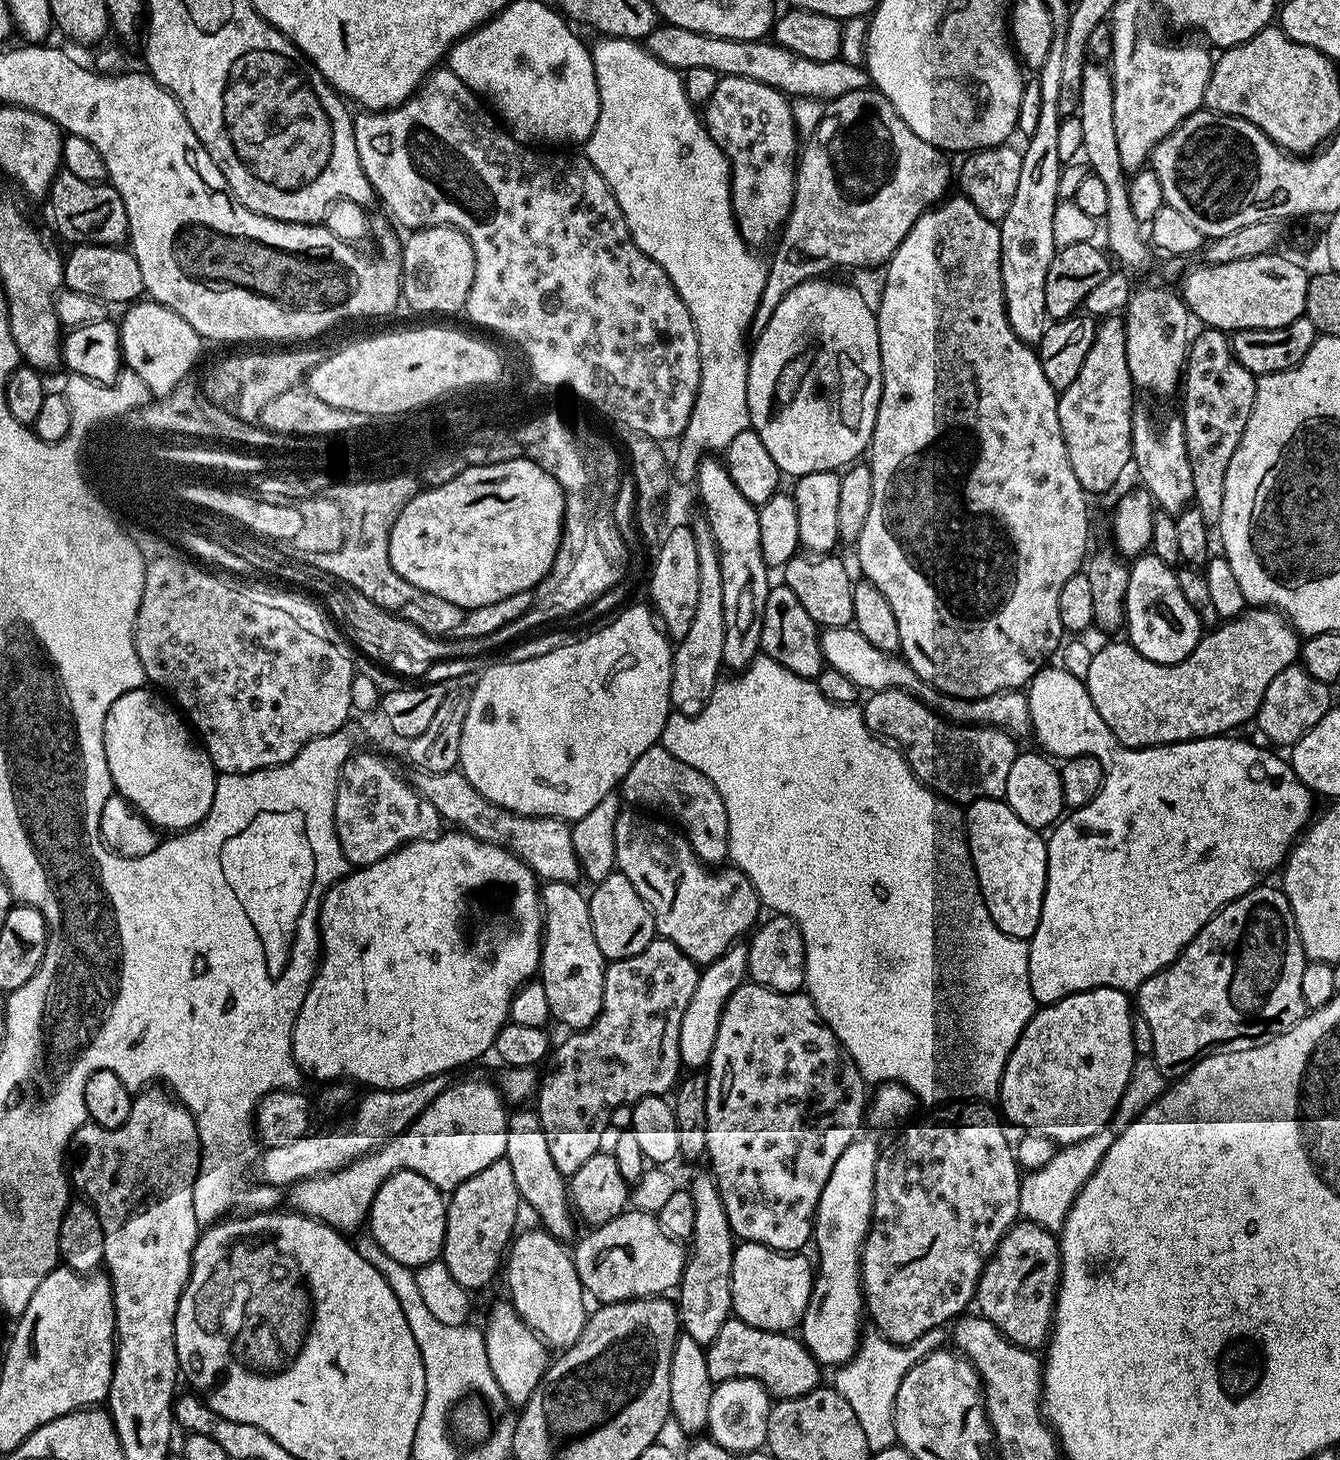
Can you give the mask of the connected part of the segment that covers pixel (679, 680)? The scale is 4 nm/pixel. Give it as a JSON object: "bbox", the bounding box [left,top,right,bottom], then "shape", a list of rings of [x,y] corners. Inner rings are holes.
{"bbox":[670,518,726,716],"shape":[[[700,518],[694,524],[694,531],[698,546],[698,607],[686,638],[675,645],[670,678],[670,702],[672,708],[682,716],[697,716],[702,706],[710,702],[710,694],[714,694],[722,676],[722,641],[726,639],[726,614],[722,610],[722,566],[707,519]]]}

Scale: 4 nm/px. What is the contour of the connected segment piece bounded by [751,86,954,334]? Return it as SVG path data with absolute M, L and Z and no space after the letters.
M869 86L850 90L850 94L842 94L837 100L827 101L822 122L818 122L818 126L813 130L811 136L807 137L798 156L796 190L792 210L788 215L788 221L784 223L784 227L771 249L771 251L773 250L772 260L767 261L766 286L762 290L758 310L752 319L751 331L759 334L766 326L766 322L770 322L770 314L774 314L778 302L782 302L782 298L786 298L786 294L790 294L790 290L794 290L794 286L798 286L803 280L823 277L825 274L831 273L828 272L831 268L872 268L875 264L887 265L889 258L894 254L894 250L898 250L898 246L902 246L902 238L906 238L906 234L910 234L910 226L914 226L914 222L918 222L918 218L923 212L927 212L929 208L945 199L946 193L944 191L947 190L948 183L951 180L953 183L954 180L954 168L948 165L947 159L949 160L949 157L941 149L935 148L923 138L918 138L918 134L914 134L914 130L910 130L910 126L906 126L906 122L902 122L902 114L898 114L898 110L894 110L890 98L886 98L881 92L876 91L875 87Z

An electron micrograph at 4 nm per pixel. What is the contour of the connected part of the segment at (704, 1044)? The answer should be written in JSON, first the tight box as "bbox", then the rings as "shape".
{"bbox":[678,942,748,1069],"shape":[[[744,942],[733,944],[731,948],[727,948],[714,962],[703,965],[698,978],[698,986],[694,986],[694,994],[690,994],[690,1002],[686,1002],[686,1014],[682,1014],[682,1026],[678,1029],[678,1054],[680,1055],[680,1063],[685,1069],[707,1069],[712,1057],[712,1051],[714,1050],[714,1042],[718,1038],[718,1022],[722,1018],[722,1010],[726,1006],[730,994],[734,994],[734,990],[738,990],[738,986],[745,983],[747,976],[748,945]]]}

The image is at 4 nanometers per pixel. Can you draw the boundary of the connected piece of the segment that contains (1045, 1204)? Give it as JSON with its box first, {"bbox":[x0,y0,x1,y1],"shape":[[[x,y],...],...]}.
{"bbox":[1019,1127,1115,1232],"shape":[[[1109,1127],[1092,1134],[1080,1143],[1063,1145],[1057,1149],[1054,1158],[1044,1167],[1025,1173],[1020,1181],[1019,1208],[1023,1219],[1034,1221],[1051,1232],[1063,1229],[1065,1216],[1073,1205],[1074,1198],[1080,1193],[1082,1186],[1097,1169],[1098,1163],[1113,1144],[1115,1134]]]}

